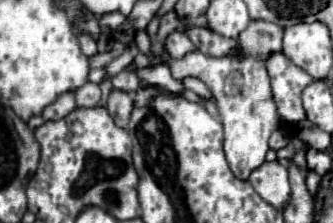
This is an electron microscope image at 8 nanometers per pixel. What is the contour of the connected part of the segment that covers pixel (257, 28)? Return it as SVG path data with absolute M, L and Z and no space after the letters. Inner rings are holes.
M252 21L240 35L238 35L238 55L226 57L206 57L200 51L188 53L182 59L170 59L163 43L158 42L151 48L153 55L161 56L172 69L176 79L184 79L186 75L198 77L206 83L216 99L216 107L224 125L224 151L226 161L232 173L238 179L248 179L250 171L264 161L268 151L268 139L272 131L280 125L274 95L270 89L270 77L266 71L266 61L270 53L282 51L282 27L268 23L268 21Z

